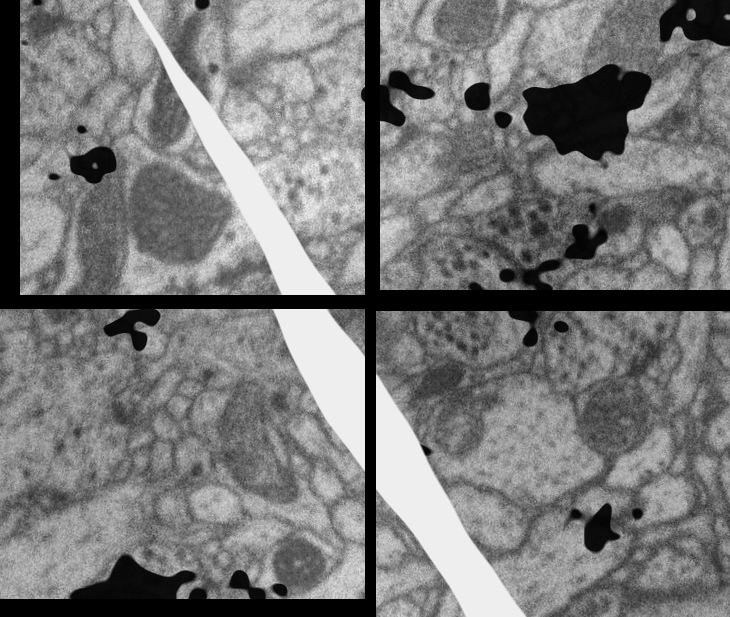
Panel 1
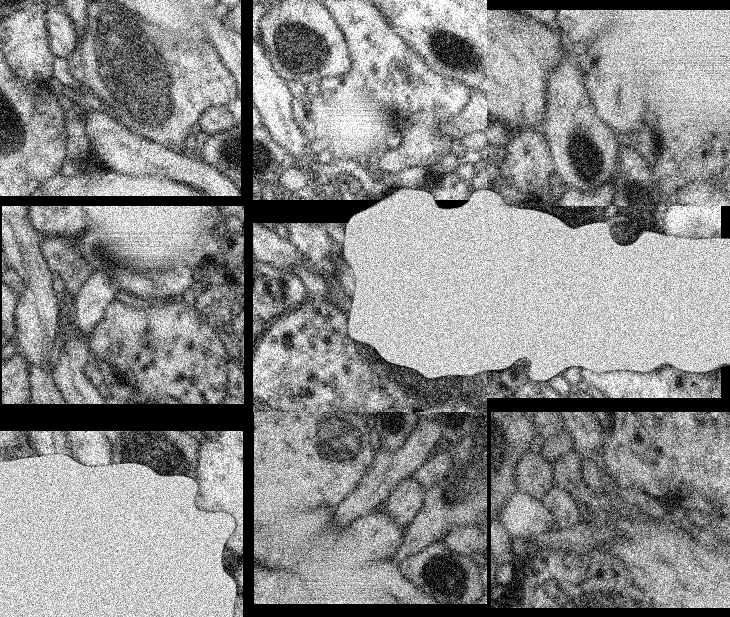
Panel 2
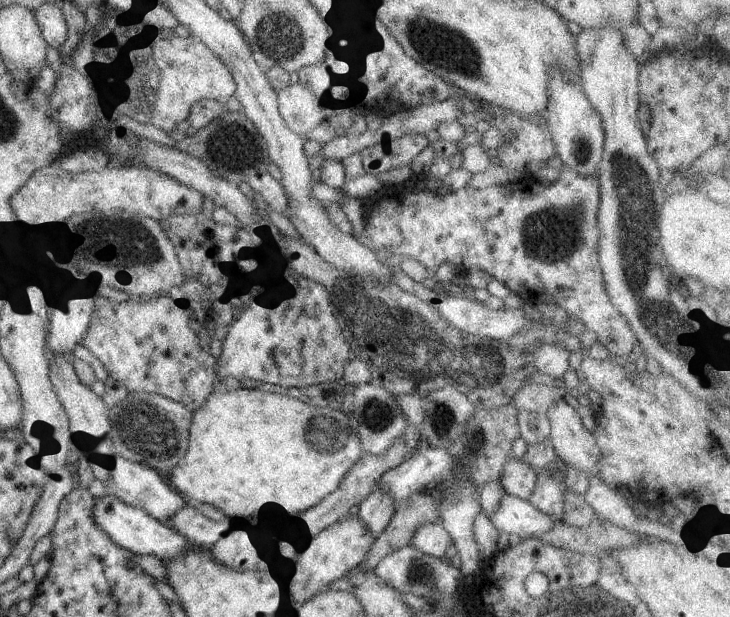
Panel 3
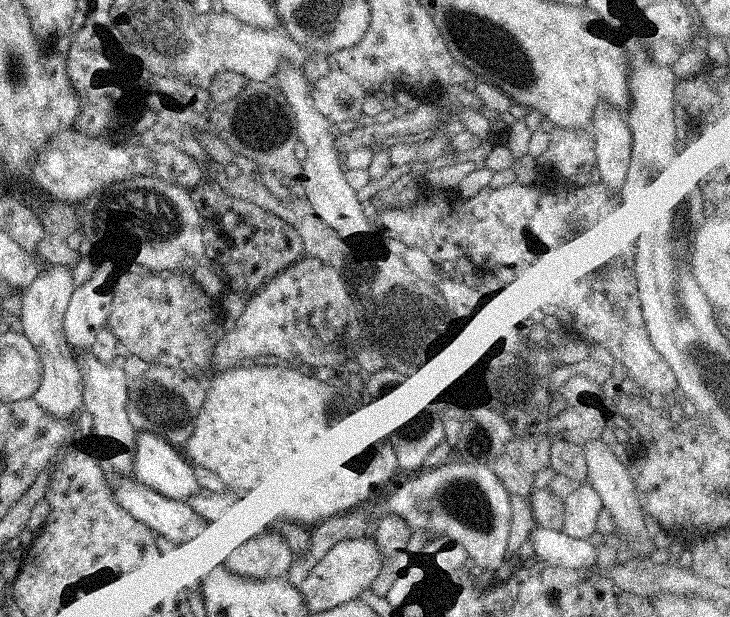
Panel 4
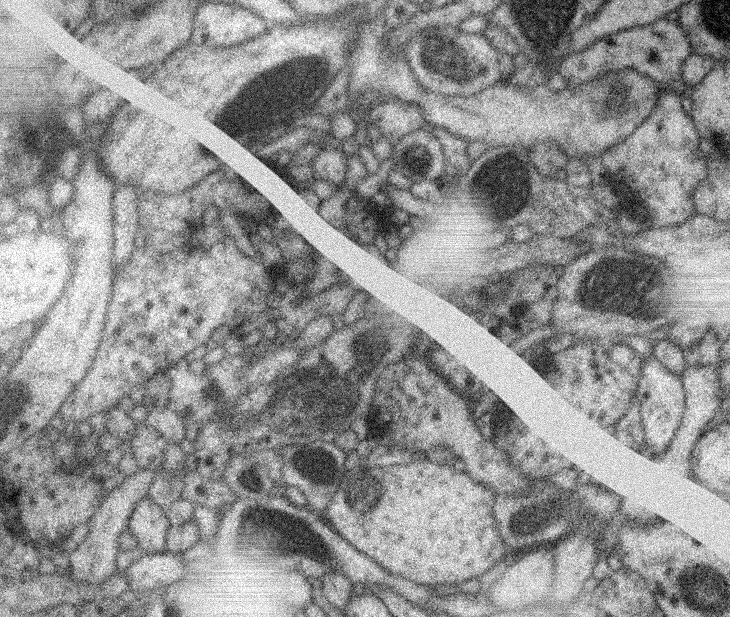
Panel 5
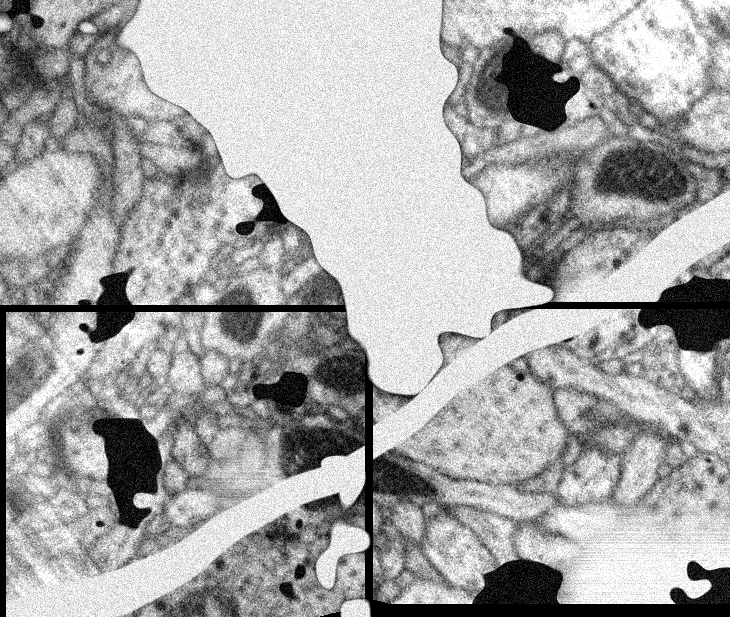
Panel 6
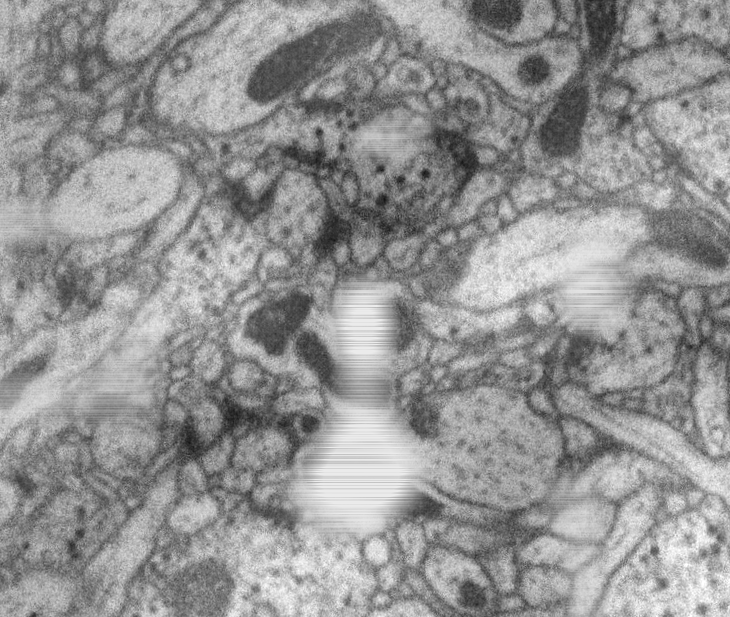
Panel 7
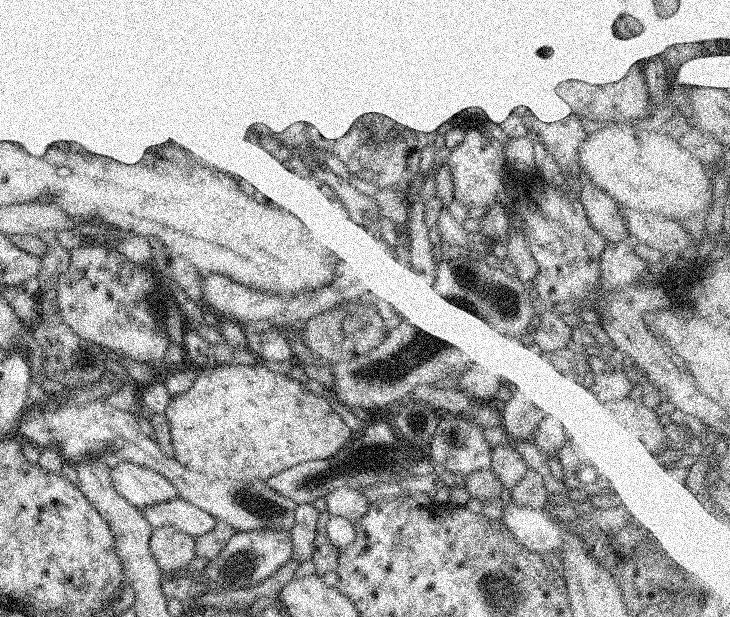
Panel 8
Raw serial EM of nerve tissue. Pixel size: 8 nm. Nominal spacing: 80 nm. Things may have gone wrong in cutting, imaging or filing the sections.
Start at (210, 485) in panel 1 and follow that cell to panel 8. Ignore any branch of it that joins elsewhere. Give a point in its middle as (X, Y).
(528, 527)

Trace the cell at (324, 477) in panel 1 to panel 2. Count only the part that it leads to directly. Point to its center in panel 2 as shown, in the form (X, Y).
(404, 499)

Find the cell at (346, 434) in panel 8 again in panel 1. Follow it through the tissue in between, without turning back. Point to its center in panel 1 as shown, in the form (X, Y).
(524, 435)

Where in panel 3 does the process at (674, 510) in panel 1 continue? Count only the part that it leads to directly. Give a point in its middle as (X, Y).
(129, 528)

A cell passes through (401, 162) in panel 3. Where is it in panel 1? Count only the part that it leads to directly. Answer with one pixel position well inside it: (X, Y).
(358, 78)

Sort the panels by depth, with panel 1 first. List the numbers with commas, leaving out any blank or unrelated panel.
1, 2, 3, 4, 5, 6, 7, 8

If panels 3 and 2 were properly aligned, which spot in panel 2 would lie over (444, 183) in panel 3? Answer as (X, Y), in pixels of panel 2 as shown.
(462, 190)

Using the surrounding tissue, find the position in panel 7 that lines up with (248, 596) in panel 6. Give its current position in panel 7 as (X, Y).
(243, 576)

